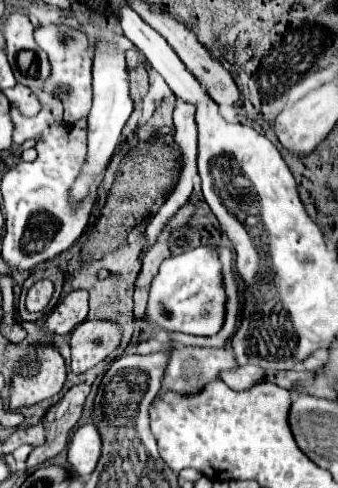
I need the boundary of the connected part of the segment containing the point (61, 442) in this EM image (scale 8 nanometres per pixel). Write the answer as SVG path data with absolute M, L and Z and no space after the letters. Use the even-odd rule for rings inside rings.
M73 385L63 395L63 399L53 407L55 417L47 417L47 441L41 447L35 447L31 451L31 455L27 459L29 471L39 467L41 463L45 463L47 459L55 457L57 453L61 453L67 447L69 437L71 437L77 421L81 419L89 391L91 391L89 385Z

